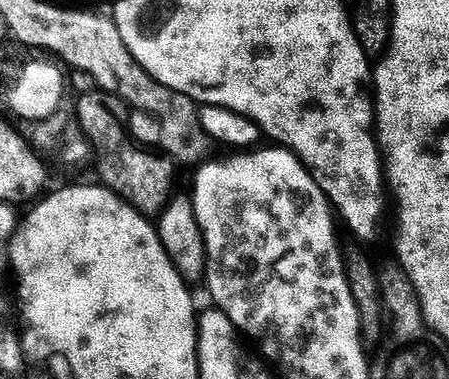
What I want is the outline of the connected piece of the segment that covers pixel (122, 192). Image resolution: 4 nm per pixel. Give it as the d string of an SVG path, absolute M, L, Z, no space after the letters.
M98 88L92 89L92 94L78 95L75 103L76 116L79 118L80 128L84 132L94 153L107 162L99 170L102 185L124 198L129 205L134 206L144 216L158 215L172 197L171 185L175 182L177 163L170 154L162 149L142 150L139 142L127 131L128 103L122 98L116 98L110 92Z

